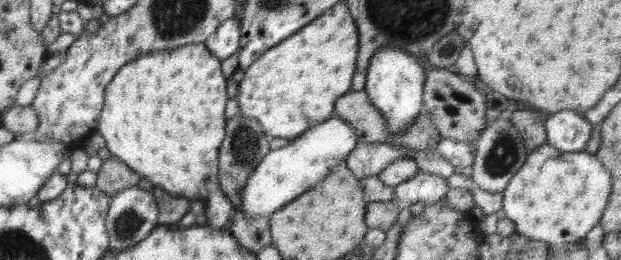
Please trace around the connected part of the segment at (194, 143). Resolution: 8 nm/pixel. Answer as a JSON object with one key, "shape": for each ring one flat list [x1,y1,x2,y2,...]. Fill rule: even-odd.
{"shape":[[205,43,186,45,174,50,165,50,158,52,148,52,134,61,129,61,123,65,112,78,112,81,106,86,104,92,104,105,97,120,97,132,105,139,106,146,112,156,118,157,130,169,134,170,139,176,147,177,153,185,164,189,164,192,172,195,185,197,191,202,203,201,206,209,203,211,206,215,206,223,211,228,226,228,228,219,232,215,231,201,222,193,222,187,219,183,219,147,226,137,225,134,225,117,224,108,228,101,228,93,226,92,226,81,220,69,221,60,210,54]]}

